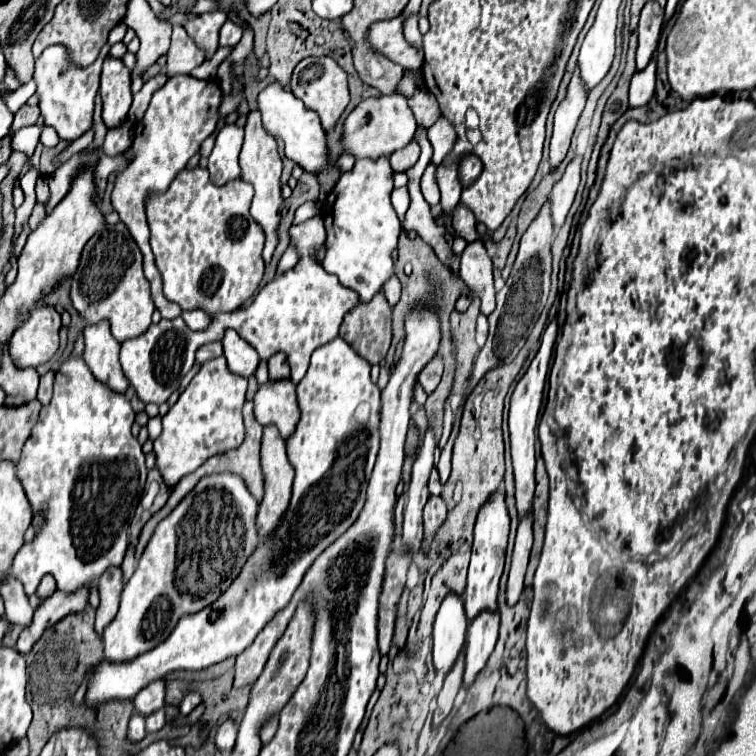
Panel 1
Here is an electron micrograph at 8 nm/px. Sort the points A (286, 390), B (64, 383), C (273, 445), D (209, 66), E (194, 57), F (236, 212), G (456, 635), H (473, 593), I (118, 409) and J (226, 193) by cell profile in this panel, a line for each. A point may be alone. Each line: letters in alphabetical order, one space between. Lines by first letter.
A
B I
C
D
E
F J
G
H

